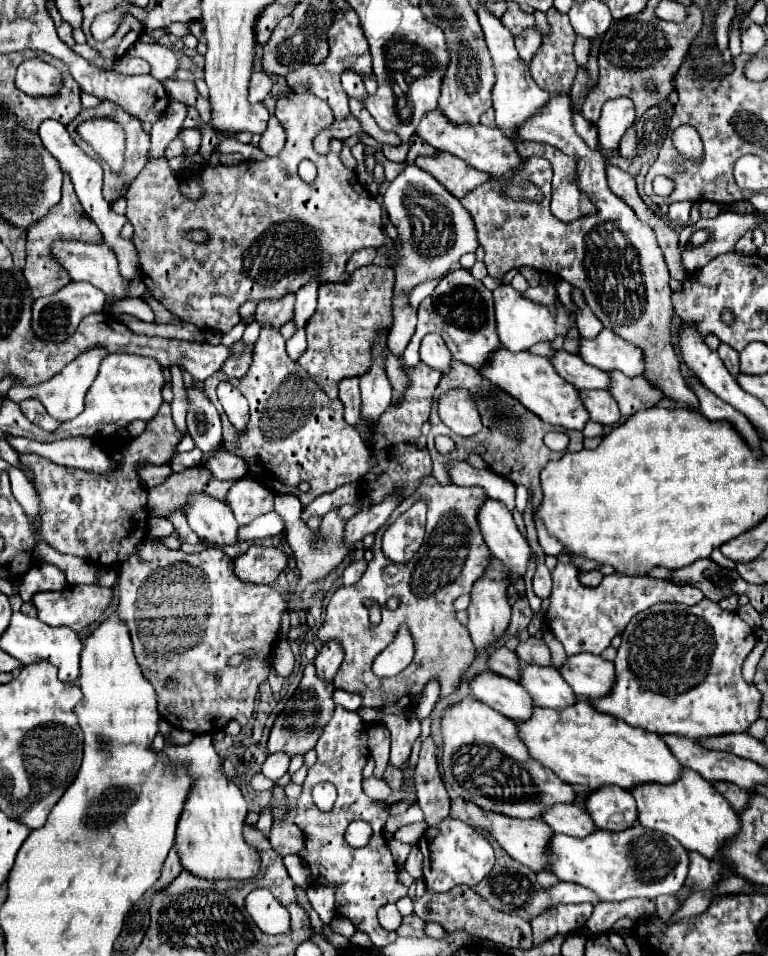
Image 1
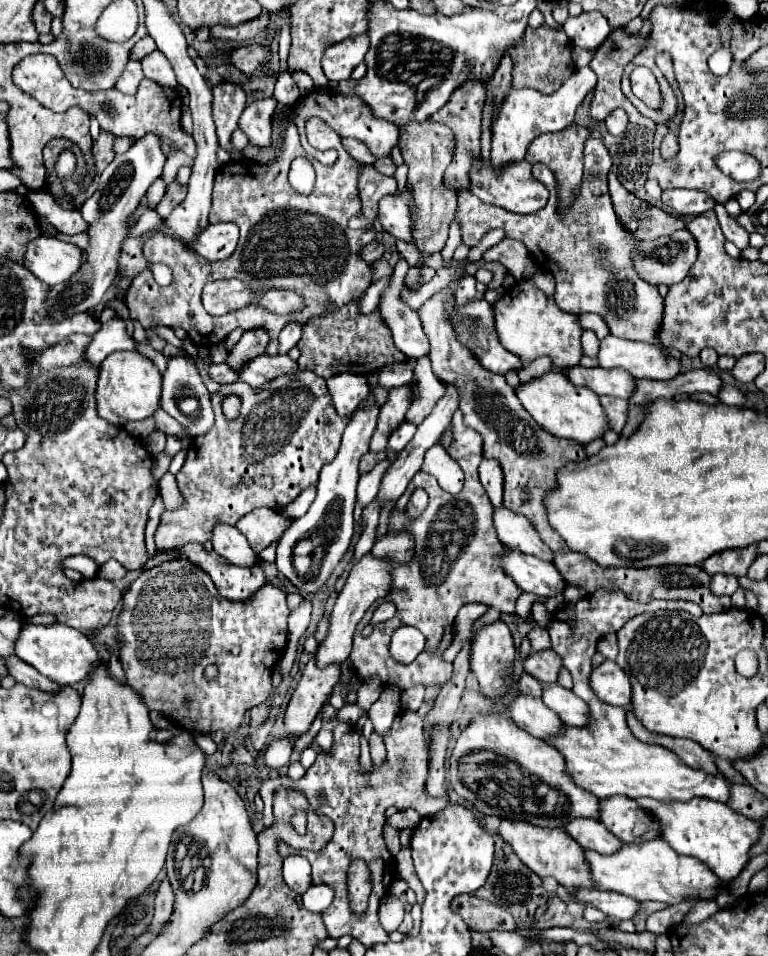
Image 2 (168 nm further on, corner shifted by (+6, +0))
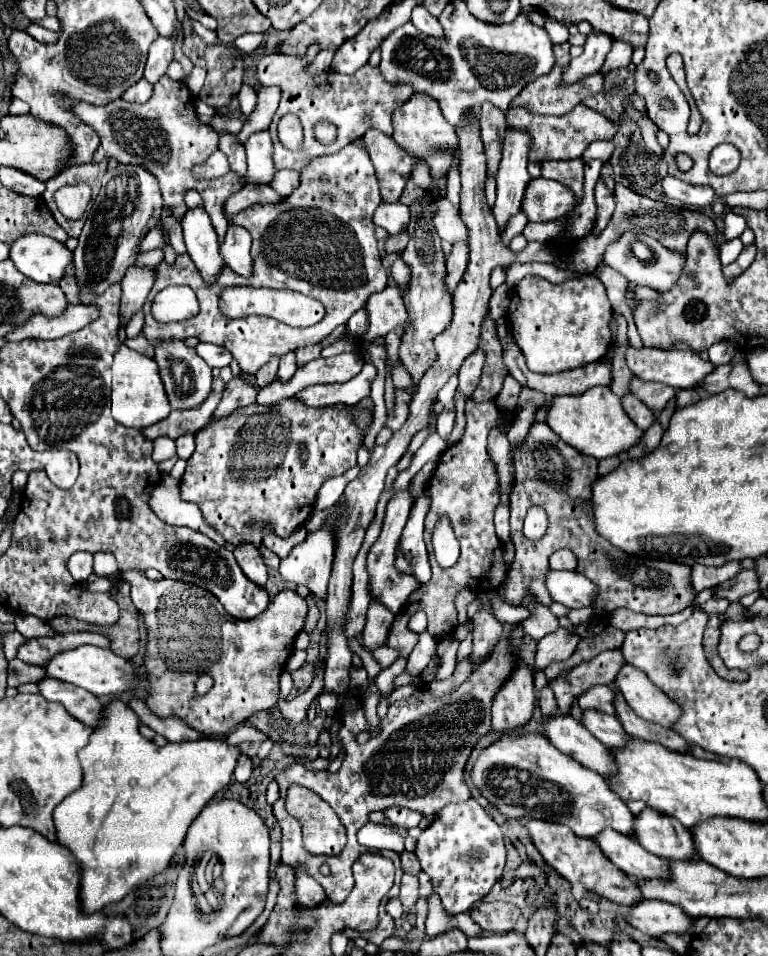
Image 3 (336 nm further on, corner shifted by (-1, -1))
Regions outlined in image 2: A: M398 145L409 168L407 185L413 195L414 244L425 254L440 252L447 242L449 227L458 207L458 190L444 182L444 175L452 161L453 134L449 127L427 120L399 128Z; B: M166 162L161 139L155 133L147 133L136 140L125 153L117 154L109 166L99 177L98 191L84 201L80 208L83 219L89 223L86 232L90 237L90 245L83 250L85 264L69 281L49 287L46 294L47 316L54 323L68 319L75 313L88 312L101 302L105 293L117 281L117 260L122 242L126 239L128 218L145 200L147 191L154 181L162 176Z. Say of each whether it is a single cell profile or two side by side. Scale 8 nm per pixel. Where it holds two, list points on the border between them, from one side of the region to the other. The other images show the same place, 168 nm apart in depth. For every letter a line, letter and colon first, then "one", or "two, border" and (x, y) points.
A: one
B: one

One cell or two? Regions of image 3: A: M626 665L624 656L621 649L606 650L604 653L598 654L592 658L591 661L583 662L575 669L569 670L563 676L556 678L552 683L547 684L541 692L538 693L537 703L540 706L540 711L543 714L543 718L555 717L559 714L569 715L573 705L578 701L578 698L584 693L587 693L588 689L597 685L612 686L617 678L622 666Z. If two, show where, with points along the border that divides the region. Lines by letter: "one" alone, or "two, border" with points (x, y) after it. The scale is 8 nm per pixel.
A: two, border (548, 684), (553, 691), (559, 713)

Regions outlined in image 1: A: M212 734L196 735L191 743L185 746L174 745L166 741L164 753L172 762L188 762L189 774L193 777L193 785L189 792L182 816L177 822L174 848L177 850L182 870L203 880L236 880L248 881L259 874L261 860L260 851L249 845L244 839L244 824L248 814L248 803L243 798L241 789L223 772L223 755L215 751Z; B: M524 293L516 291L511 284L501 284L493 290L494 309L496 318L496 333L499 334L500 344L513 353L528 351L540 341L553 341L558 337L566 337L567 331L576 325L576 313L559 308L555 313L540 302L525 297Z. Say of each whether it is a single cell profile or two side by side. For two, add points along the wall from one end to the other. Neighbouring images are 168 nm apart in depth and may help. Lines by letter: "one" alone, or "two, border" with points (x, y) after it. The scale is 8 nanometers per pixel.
A: one
B: one

